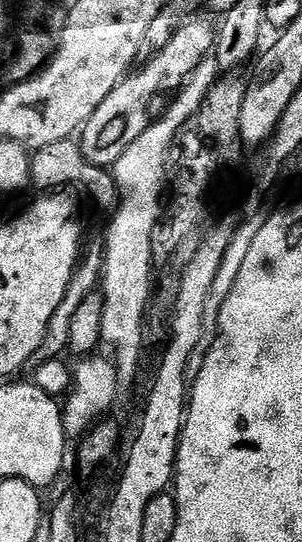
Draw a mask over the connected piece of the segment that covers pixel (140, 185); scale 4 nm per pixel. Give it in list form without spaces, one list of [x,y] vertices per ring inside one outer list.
[[[208,57],[202,59],[195,68],[188,73],[187,78],[183,80],[182,87],[178,88],[175,100],[167,107],[167,112],[163,116],[156,118],[152,122],[150,127],[145,129],[145,133],[141,133],[141,137],[137,137],[137,141],[133,141],[133,145],[129,145],[129,149],[125,149],[125,153],[121,153],[121,157],[115,162],[113,168],[113,178],[115,180],[115,186],[117,188],[117,208],[119,207],[119,212],[111,219],[111,224],[107,227],[107,247],[105,246],[105,258],[103,260],[103,273],[101,276],[101,294],[103,296],[103,312],[101,313],[101,333],[103,334],[102,342],[107,343],[109,346],[115,350],[115,355],[113,354],[114,365],[119,372],[120,380],[127,381],[131,379],[139,371],[139,358],[143,355],[143,310],[147,307],[147,302],[151,299],[151,267],[153,268],[153,260],[151,257],[151,238],[155,232],[155,224],[159,222],[161,218],[161,212],[159,210],[163,207],[163,187],[165,191],[165,184],[167,183],[167,164],[165,162],[167,157],[167,152],[171,149],[171,142],[177,137],[177,133],[181,129],[181,125],[185,125],[185,121],[189,121],[189,117],[193,117],[193,113],[197,113],[197,109],[201,109],[201,105],[205,101],[205,97],[210,93],[212,87],[215,86],[216,80],[219,79],[221,75],[221,70],[218,65],[218,61],[214,57]]]

